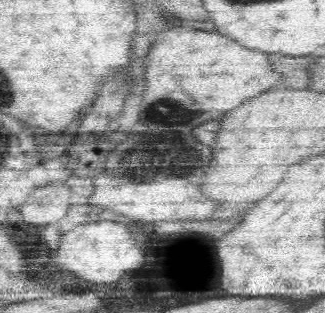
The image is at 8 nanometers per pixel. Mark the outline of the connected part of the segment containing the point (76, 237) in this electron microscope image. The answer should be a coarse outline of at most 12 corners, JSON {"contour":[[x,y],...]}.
{"contour":[[120,223],[63,234],[53,256],[78,279],[110,285],[144,263]]}

